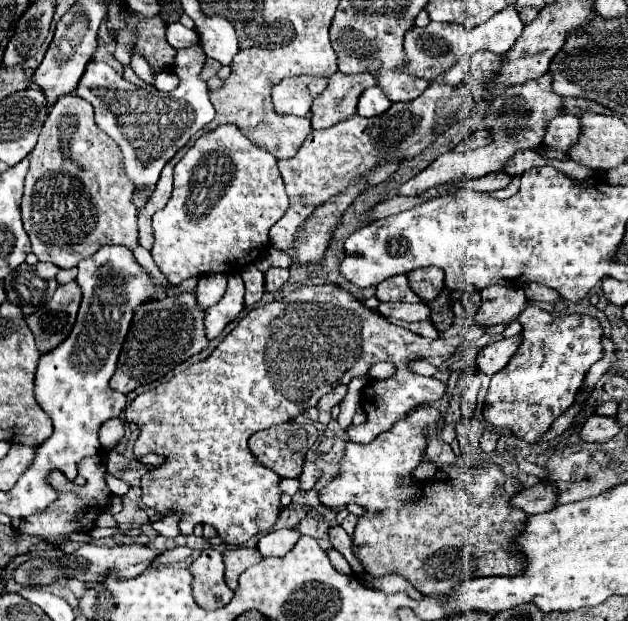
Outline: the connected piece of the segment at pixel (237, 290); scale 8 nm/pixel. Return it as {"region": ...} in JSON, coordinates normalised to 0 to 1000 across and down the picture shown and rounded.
{"region":[[[382,443],[363,446],[363,465],[357,478],[328,501],[328,539],[331,546],[347,543],[357,527],[379,510],[379,504],[389,498],[389,456]]]}

